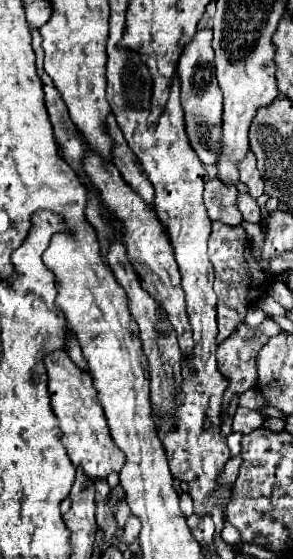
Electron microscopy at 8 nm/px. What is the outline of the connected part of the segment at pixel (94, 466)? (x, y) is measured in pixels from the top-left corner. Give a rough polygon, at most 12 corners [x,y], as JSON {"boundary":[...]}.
{"boundary":[[45,355],[67,455],[91,479],[123,467],[93,379]]}

